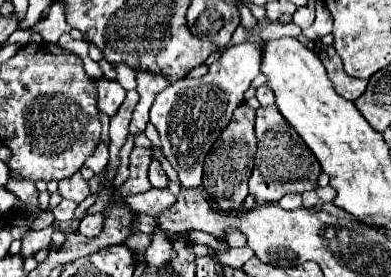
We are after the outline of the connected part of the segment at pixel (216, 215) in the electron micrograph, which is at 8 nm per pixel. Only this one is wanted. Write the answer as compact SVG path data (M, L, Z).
M202 187L182 189L178 193L176 203L172 207L168 207L166 211L162 211L160 215L156 215L158 225L164 231L172 231L172 233L198 229L198 231L214 235L216 239L222 239L222 229L226 229L228 225L236 227L238 225L236 215L212 211L206 205L206 197L200 189Z

